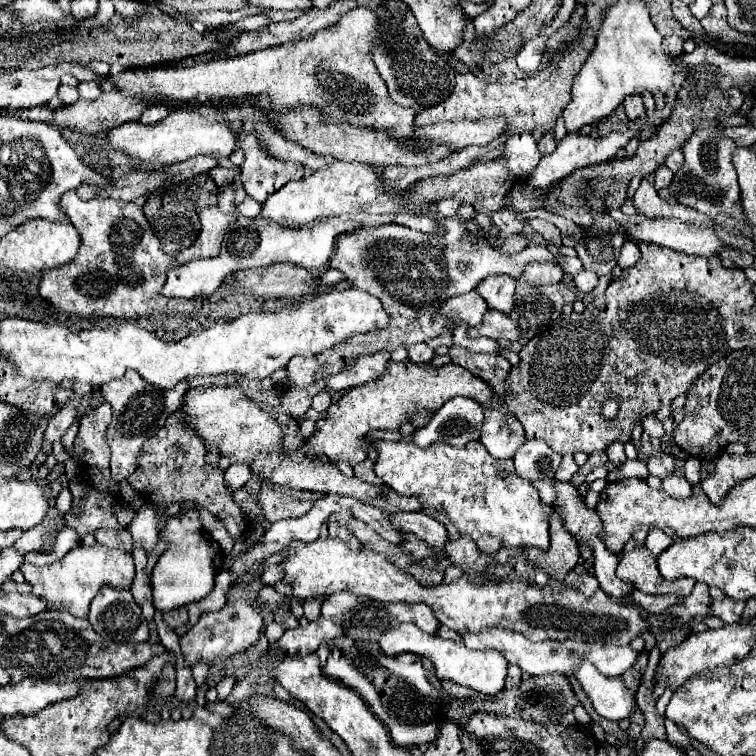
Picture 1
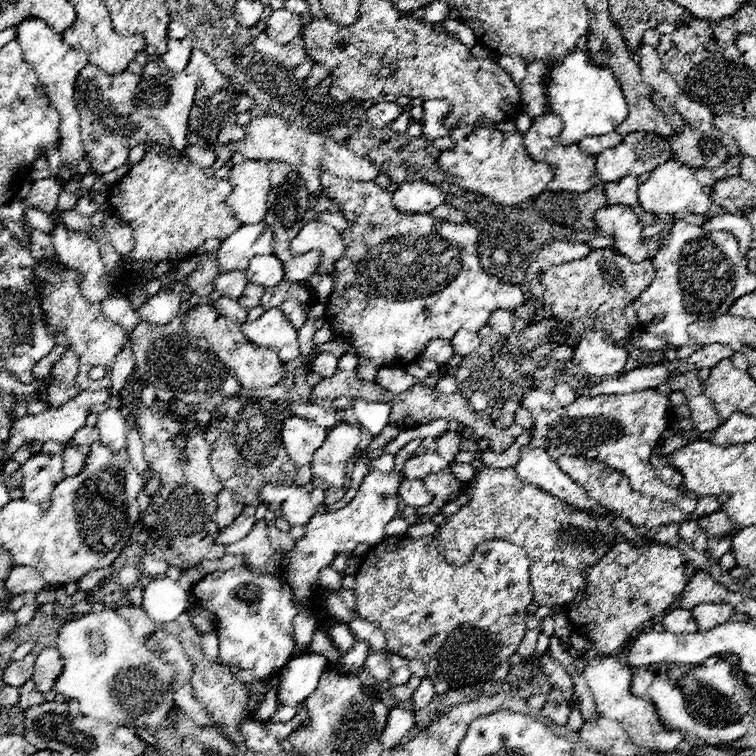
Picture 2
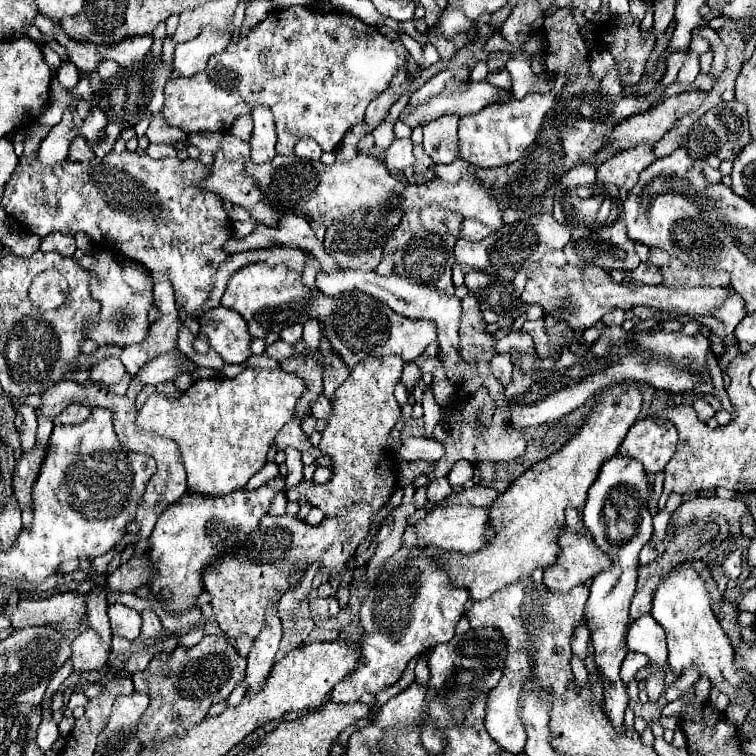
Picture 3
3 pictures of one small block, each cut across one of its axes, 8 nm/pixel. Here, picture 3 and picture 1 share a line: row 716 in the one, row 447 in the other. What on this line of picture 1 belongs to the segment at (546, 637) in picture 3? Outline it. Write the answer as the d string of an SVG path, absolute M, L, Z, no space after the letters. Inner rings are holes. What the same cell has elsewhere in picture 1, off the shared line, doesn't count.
M486 408L480 442L500 460L514 458L516 450L526 442L522 424L502 408Z

